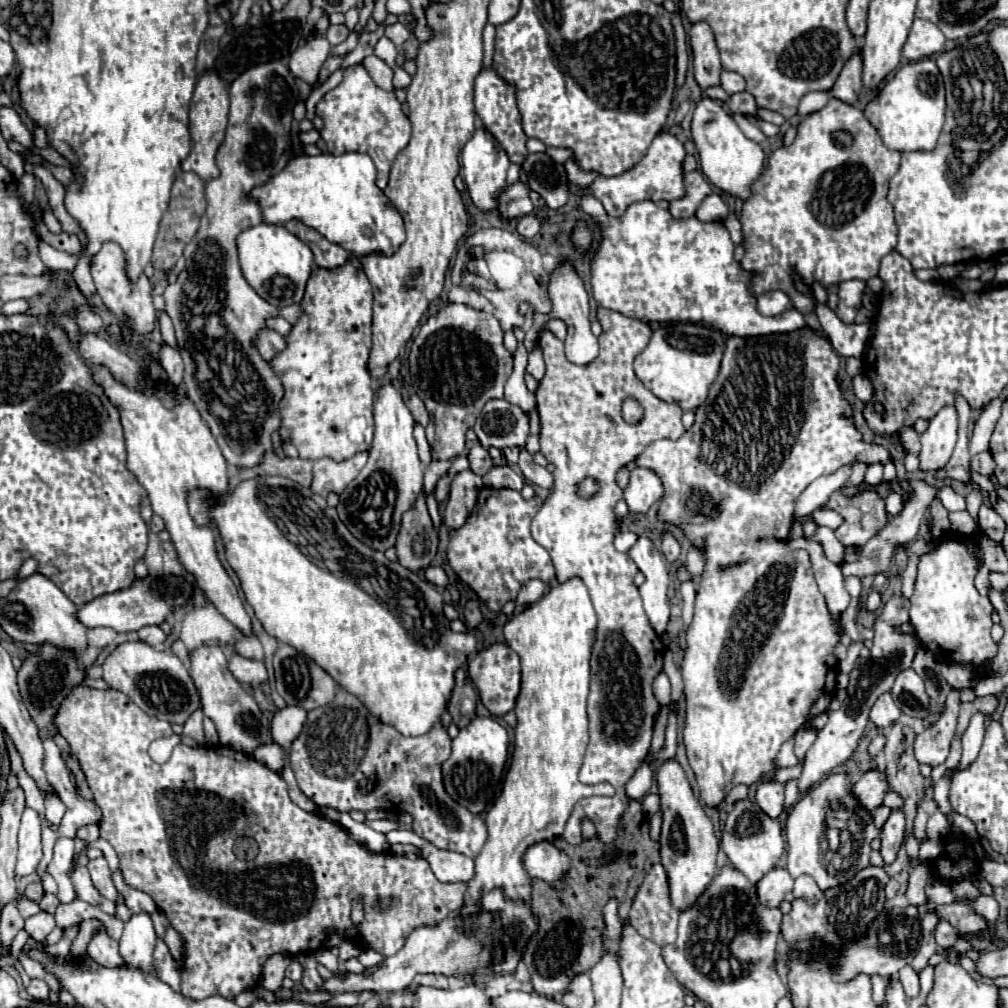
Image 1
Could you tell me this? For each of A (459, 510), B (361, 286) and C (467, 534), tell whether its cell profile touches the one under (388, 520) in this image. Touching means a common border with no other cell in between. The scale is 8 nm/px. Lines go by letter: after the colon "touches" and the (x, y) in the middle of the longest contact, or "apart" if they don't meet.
A: apart
B: touches (374, 425)
C: apart

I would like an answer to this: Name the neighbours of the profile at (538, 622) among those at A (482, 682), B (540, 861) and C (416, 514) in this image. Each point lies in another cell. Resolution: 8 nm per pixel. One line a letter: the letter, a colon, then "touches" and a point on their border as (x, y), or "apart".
A: touches (520, 671)
B: touches (523, 855)
C: apart

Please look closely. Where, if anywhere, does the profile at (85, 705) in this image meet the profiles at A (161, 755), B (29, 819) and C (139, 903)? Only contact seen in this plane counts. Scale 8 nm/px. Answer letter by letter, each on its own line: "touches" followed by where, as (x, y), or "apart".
A: touches (171, 750)
B: apart
C: touches (143, 892)

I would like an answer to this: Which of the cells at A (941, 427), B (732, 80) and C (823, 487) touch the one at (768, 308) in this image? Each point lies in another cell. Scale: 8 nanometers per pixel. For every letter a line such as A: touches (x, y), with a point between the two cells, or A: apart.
A: apart
B: apart
C: apart

